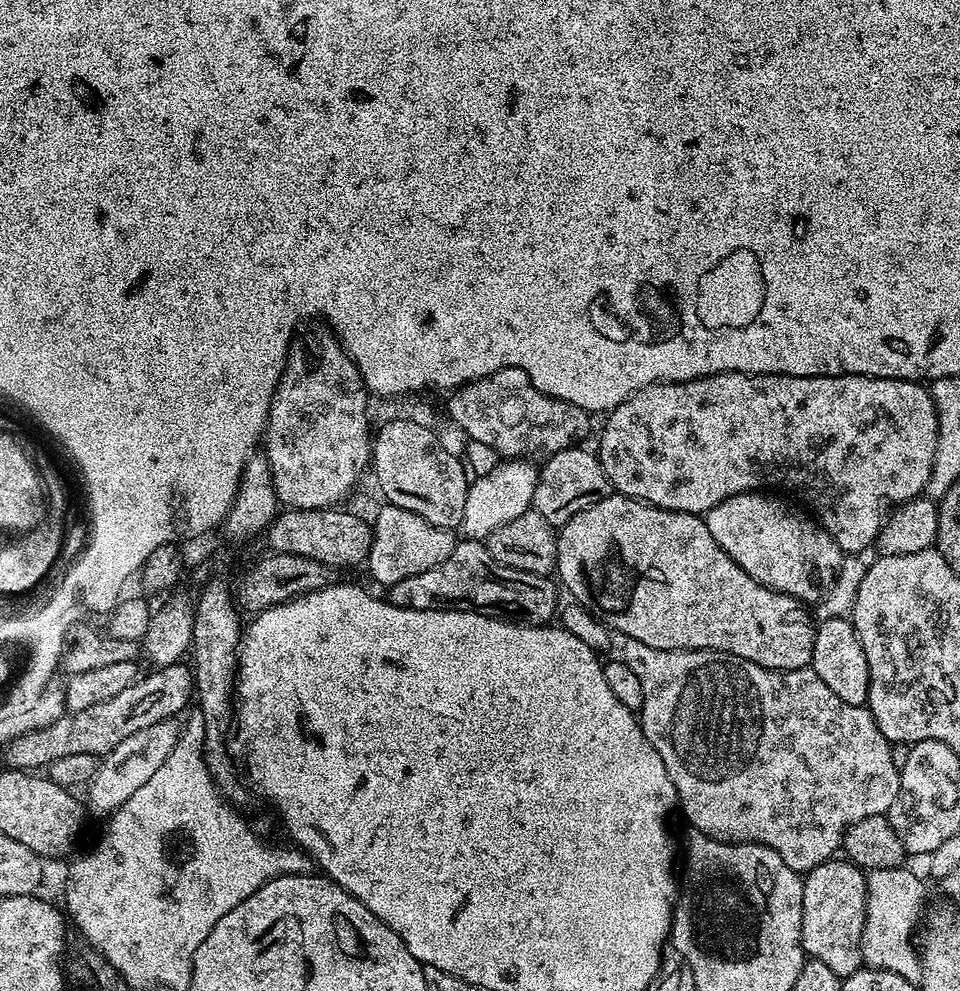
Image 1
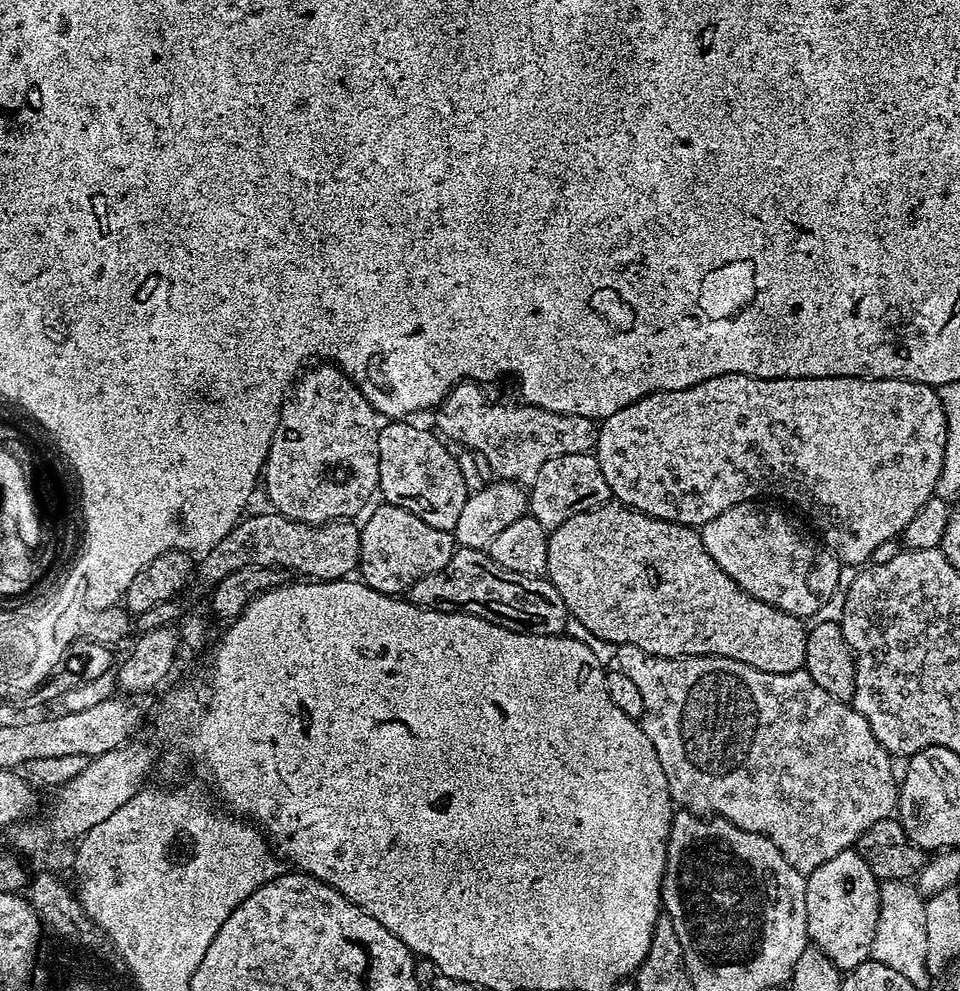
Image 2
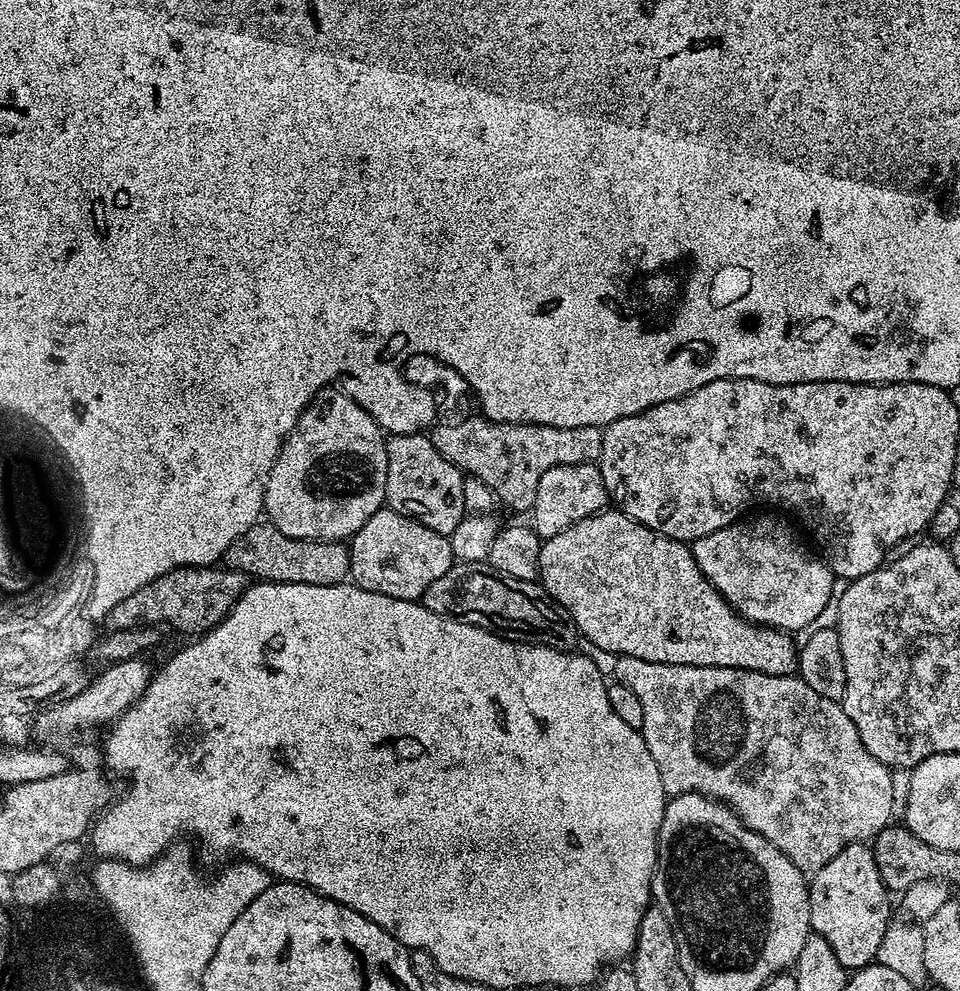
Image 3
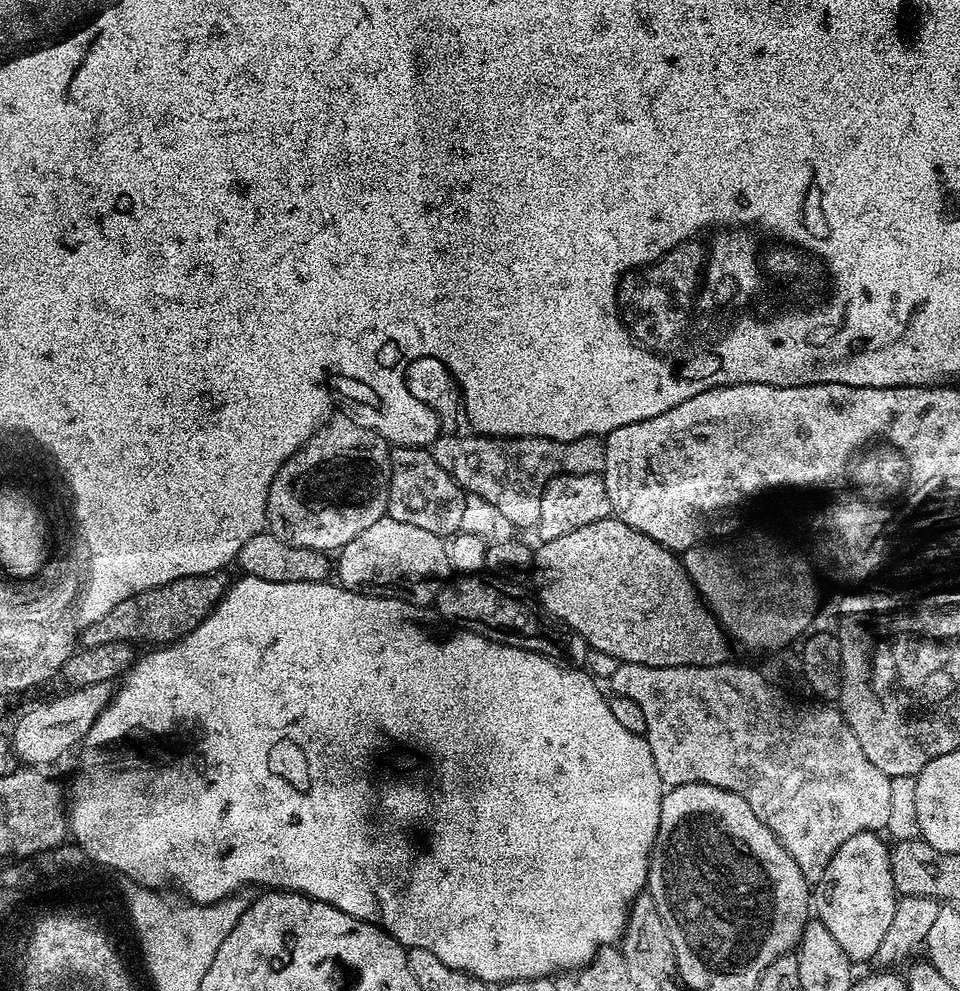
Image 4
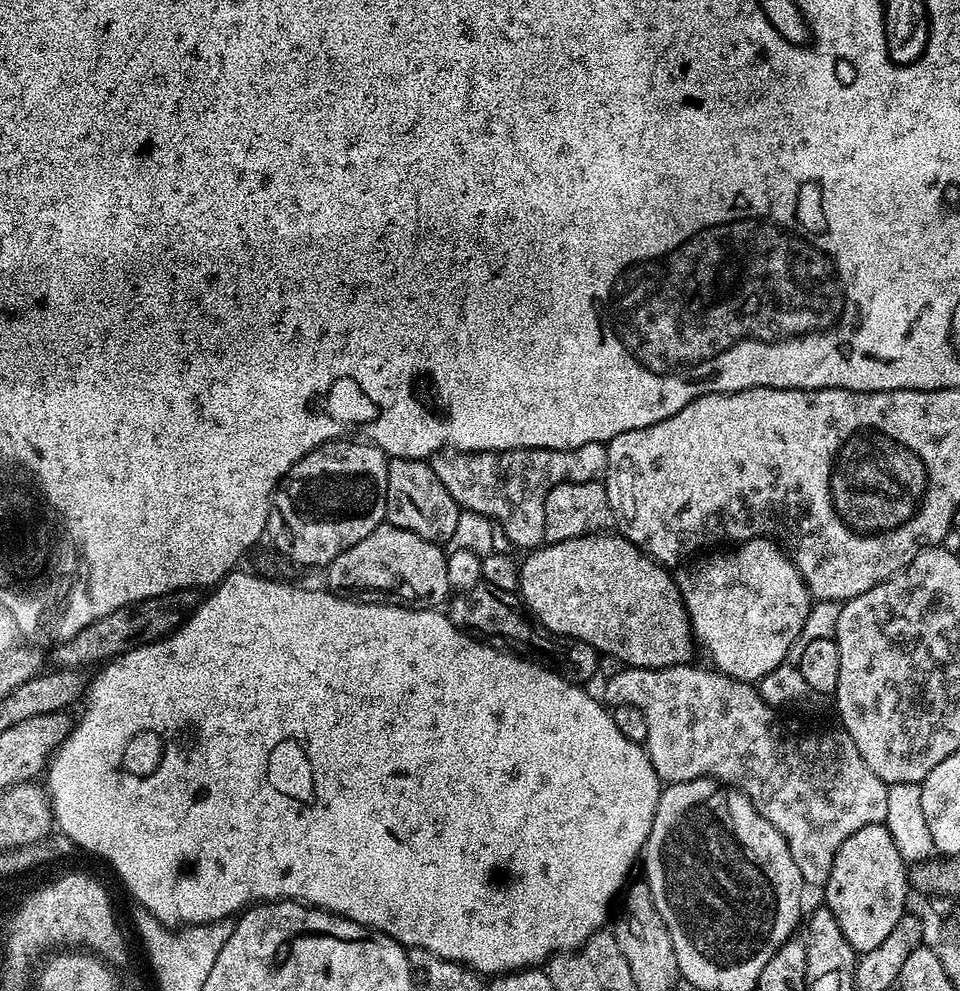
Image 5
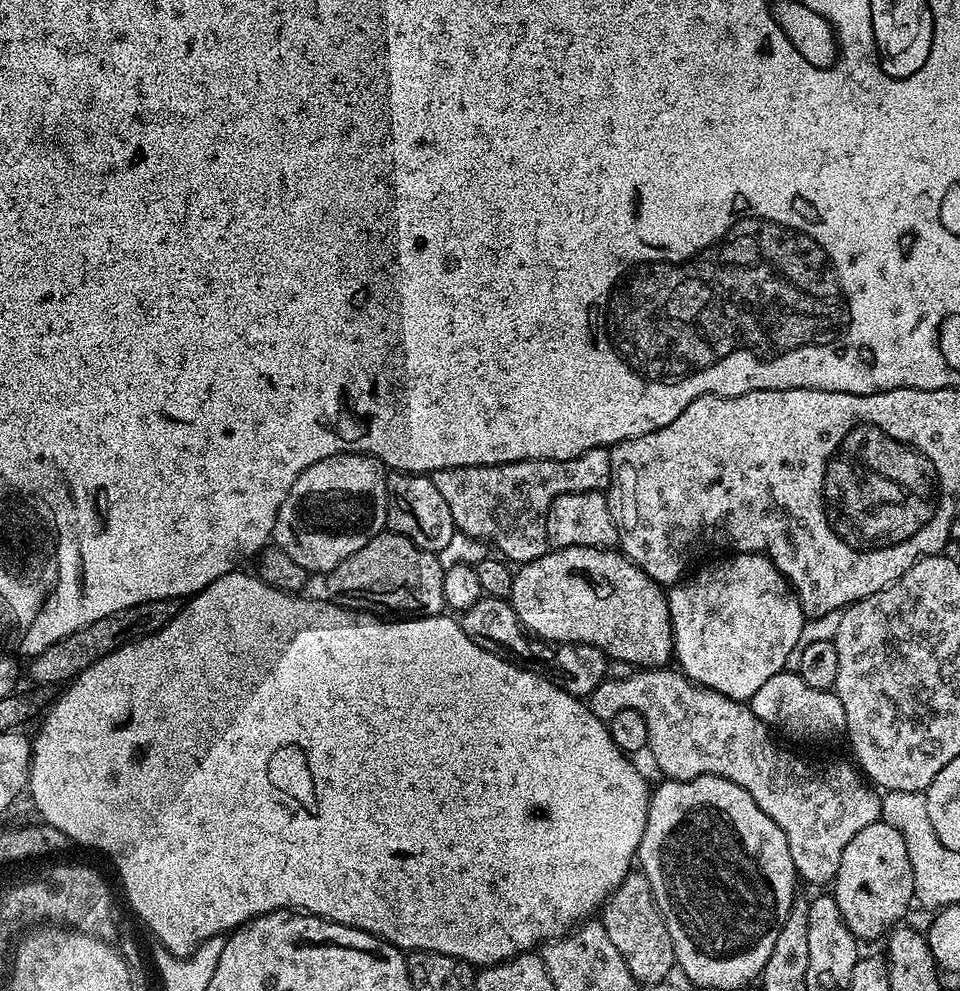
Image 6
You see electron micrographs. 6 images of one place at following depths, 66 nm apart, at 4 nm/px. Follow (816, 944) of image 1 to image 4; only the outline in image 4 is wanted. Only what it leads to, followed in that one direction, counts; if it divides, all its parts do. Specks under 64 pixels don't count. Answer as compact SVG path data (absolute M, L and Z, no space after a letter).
M863 832L862 834L854 834L854 838L846 838L846 842L842 842L842 846L838 846L838 850L834 854L834 858L830 858L830 866L826 866L826 870L822 870L822 878L814 886L814 916L815 919L822 922L822 926L826 926L826 930L830 930L830 934L834 934L834 939L838 942L838 946L842 946L842 954L846 954L848 959L853 962L859 960L875 961L878 954L878 948L882 943L882 938L886 935L886 930L890 929L894 919L896 903L898 901L898 893L895 888L894 878L891 877L891 854L889 845L884 845L885 837L874 832Z

